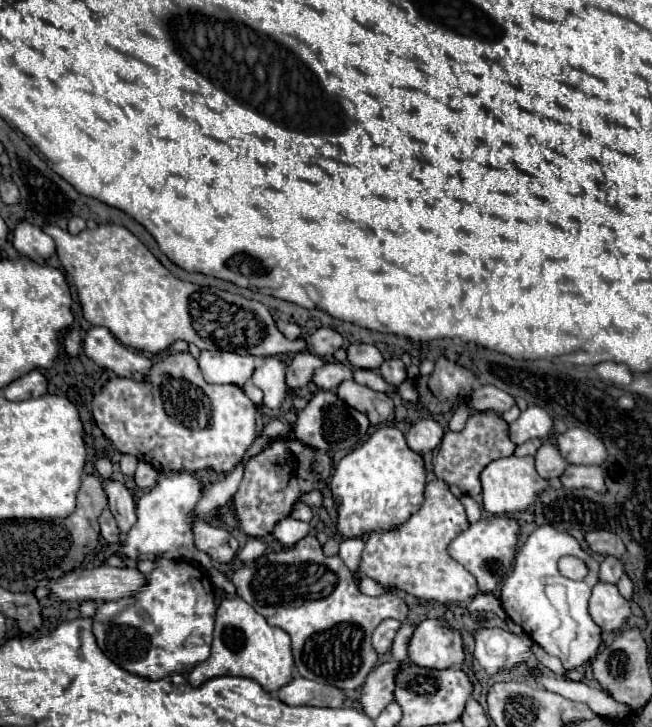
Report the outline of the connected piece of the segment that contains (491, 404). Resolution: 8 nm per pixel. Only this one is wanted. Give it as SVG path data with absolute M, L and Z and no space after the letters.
M483 385L481 389L473 391L473 395L467 401L469 409L481 411L481 413L485 413L485 411L503 413L503 411L511 409L513 405L515 405L515 399L509 393L493 387L493 385Z

